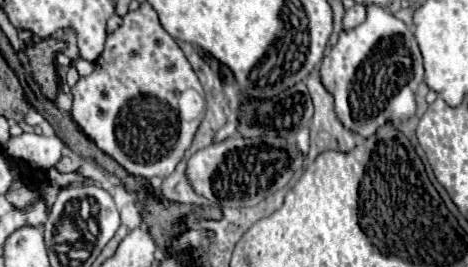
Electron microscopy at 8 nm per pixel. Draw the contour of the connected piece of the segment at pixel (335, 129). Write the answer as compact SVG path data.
M311 70L311 74L307 76L307 88L309 94L313 98L315 104L315 116L309 124L309 132L311 132L311 148L307 158L315 160L317 154L325 152L325 150L351 150L357 140L355 134L351 134L351 130L347 130L337 114L335 114L335 106L333 106L333 98L331 94L327 94L327 88L323 86L323 82L319 82L319 70Z

